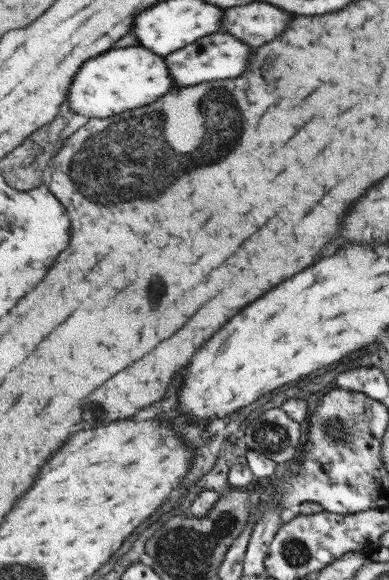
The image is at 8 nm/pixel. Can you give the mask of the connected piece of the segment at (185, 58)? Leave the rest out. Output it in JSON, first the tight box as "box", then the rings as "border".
{"box":[165,32,256,86],"border":[[[216,32],[165,56],[166,66],[177,86],[198,86],[204,82],[237,78],[248,71],[250,56],[256,48],[228,32]]]}

